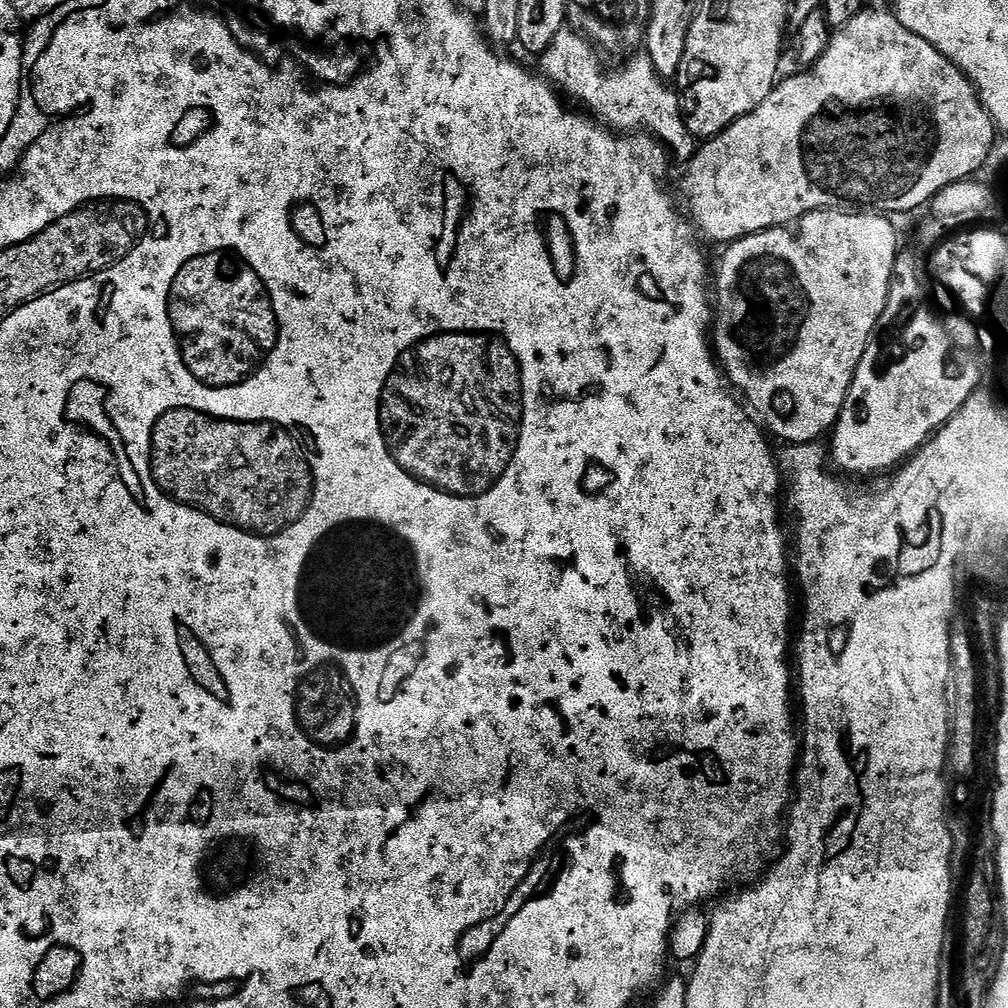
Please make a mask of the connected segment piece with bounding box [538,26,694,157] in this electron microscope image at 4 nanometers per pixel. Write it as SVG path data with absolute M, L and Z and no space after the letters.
M565 26L554 35L550 47L539 57L541 68L539 71L565 97L573 96L584 107L581 109L585 113L591 114L609 129L620 134L632 134L637 130L643 130L671 151L673 148L678 155L687 157L688 143L693 143L694 138L689 134L684 121L680 96L674 89L664 85L667 84L665 77L658 74L651 60L629 59L627 61L629 64L625 68L607 72L599 55L601 56L601 53L587 36L581 34L575 27Z

